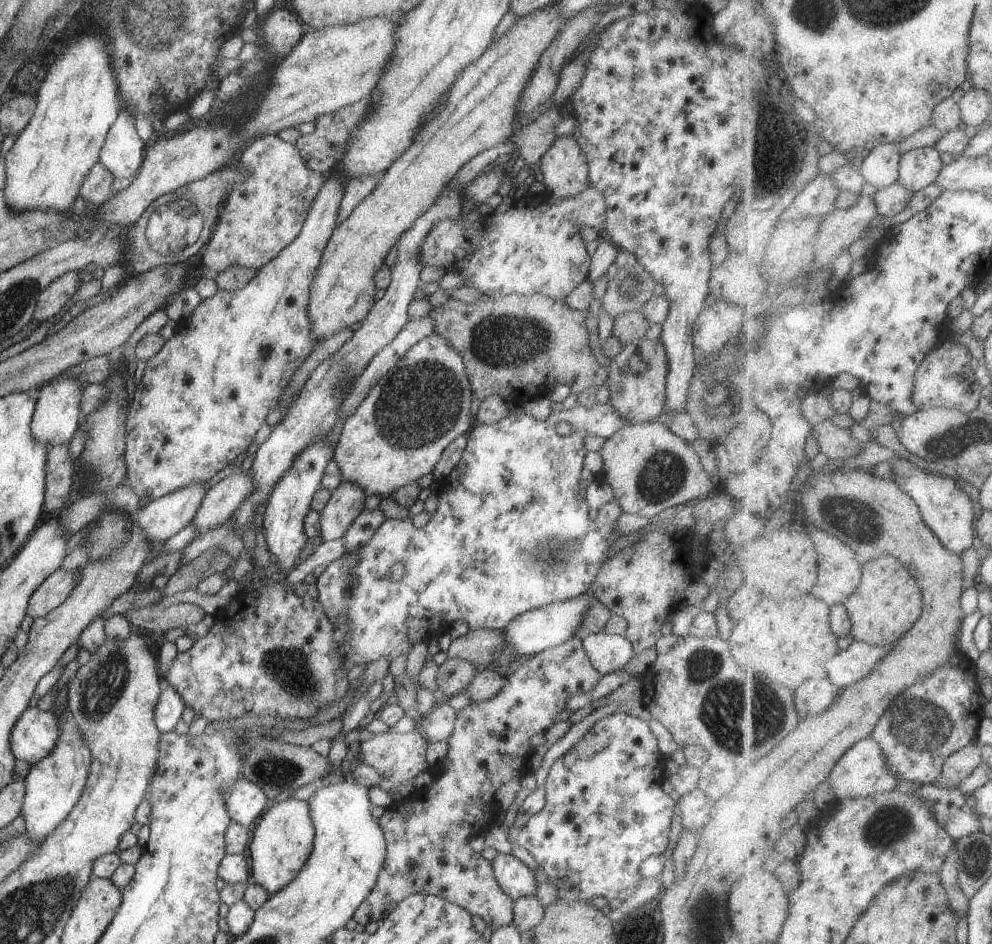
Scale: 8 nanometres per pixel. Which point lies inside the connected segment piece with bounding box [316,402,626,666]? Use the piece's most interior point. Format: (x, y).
(512, 532)

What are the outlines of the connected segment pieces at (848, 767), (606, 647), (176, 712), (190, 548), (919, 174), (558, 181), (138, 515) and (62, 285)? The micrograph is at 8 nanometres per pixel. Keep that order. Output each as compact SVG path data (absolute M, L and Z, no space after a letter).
M874 738L864 739L851 748L827 780L836 796L836 801L844 799L868 798L880 793L887 793L898 788L898 775L892 772L883 746Z
M594 633L581 639L591 665L603 676L622 669L635 656L625 635Z
M168 686L160 693L154 709L155 723L160 734L174 730L186 707L183 696L174 687Z
M231 518L228 523L216 528L203 532L200 536L194 538L191 543L188 543L181 552L181 562L187 564L192 562L194 558L198 558L202 552L216 549L224 550L233 559L237 559L244 549L242 537L234 530Z
M937 146L935 148L920 147L904 153L899 182L907 186L914 194L927 186L934 187L945 167L942 153Z
M572 135L556 137L537 166L544 175L547 190L555 197L578 196L590 185L587 158Z
M207 481L192 483L149 502L130 516L130 520L138 523L143 538L158 549L171 536L191 524L207 491L205 483Z
M76 271L60 275L38 292L32 319L37 320L39 323L52 319L62 310L62 306L72 298L71 296L81 285L82 282L78 278L78 272Z

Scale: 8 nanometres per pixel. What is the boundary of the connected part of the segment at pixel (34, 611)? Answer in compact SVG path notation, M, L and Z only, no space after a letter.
M58 567L29 598L26 614L30 618L40 618L47 615L53 608L60 606L74 588L74 576L76 570L65 572Z

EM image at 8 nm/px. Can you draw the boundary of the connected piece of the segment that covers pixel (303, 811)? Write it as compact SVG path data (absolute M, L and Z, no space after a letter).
M294 798L275 802L270 809L266 809L254 831L250 845L253 860L251 880L263 886L270 895L282 890L306 864L313 849L314 837L315 828L308 802Z

